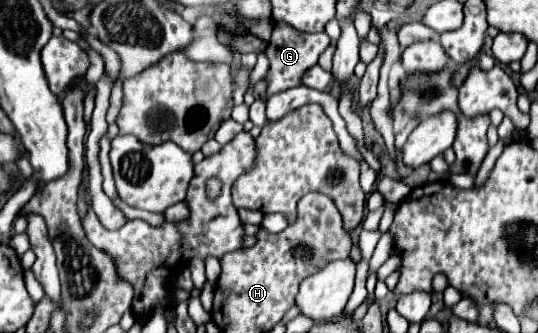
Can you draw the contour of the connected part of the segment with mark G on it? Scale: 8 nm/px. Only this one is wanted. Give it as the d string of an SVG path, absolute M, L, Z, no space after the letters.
M275 23L273 27L273 35L271 41L265 49L265 55L269 59L269 71L265 75L267 81L267 97L279 93L279 91L287 91L289 87L299 87L301 85L301 77L303 73L317 65L319 55L329 47L329 35L327 33L299 33L293 27L287 27L287 23Z

